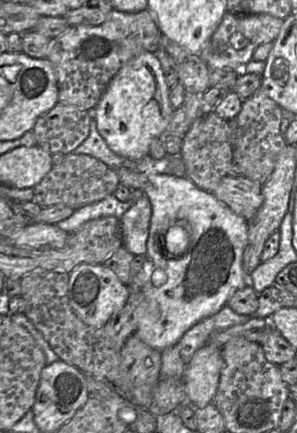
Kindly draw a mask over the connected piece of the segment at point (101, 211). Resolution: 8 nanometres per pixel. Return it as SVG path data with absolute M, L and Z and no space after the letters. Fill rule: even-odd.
M113 194L106 196L100 201L88 204L82 208L74 210L71 216L58 222L56 225L70 233L77 230L84 223L107 216L120 219L122 215L132 207L137 201L119 201Z

